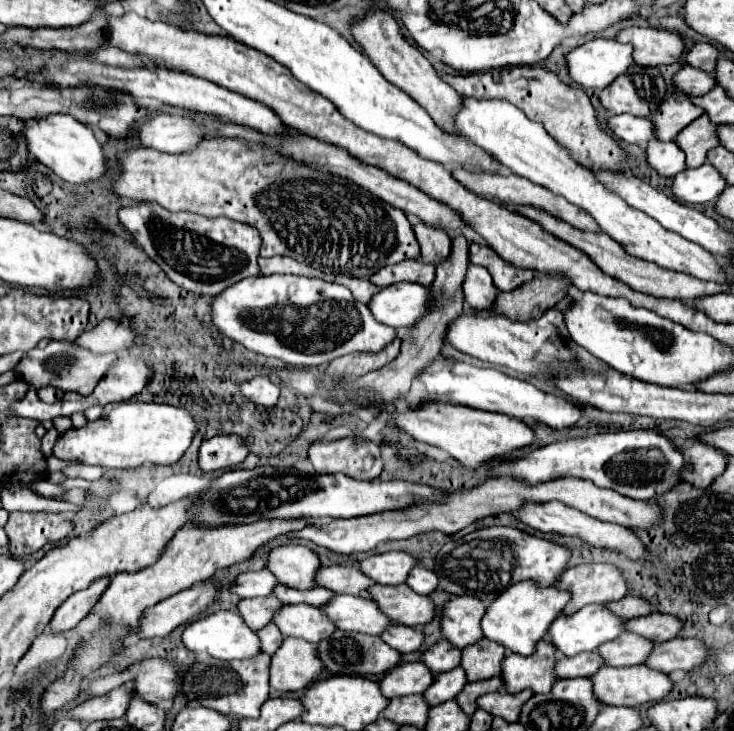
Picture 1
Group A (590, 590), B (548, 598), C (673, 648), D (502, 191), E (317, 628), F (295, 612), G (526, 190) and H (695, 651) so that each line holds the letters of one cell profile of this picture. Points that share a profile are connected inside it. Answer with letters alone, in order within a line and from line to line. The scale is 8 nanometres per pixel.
A
B
C H
D G
E F

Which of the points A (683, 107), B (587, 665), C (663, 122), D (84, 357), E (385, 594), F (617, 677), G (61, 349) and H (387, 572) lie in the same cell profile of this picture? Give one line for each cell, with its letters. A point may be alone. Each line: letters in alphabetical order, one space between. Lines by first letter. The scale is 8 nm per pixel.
A C
B
D G
E
F
H

